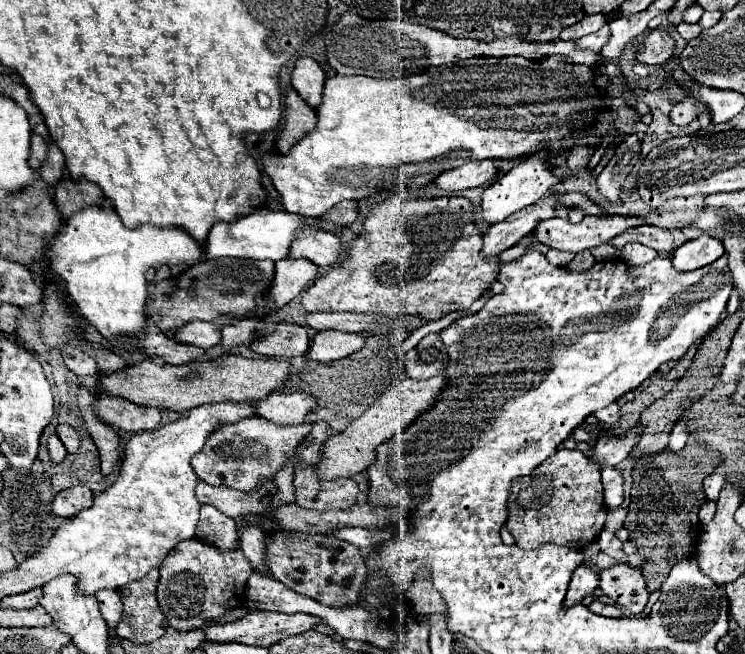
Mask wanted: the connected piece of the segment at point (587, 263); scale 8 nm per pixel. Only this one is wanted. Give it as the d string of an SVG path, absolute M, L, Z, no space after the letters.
M583 251L583 253L577 253L573 261L565 265L565 269L567 271L589 271L591 265L595 265L595 257L589 251Z

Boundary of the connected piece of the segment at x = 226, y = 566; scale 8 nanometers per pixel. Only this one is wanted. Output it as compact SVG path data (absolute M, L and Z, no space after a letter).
M187 539L187 543L179 543L167 555L159 573L157 601L167 623L175 631L195 631L209 621L225 617L239 603L245 603L245 587L253 571L241 549L219 551L199 539Z

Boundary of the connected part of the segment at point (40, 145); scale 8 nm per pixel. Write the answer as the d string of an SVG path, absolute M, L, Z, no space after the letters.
M33 133L31 135L31 159L29 159L31 167L39 169L45 163L45 159L47 159L47 151L49 151L47 141L43 137L39 137L37 133Z

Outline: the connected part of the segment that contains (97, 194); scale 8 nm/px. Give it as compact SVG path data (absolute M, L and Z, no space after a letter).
M65 175L63 183L59 183L59 187L55 187L53 201L55 201L61 217L71 217L75 211L81 211L85 207L103 205L105 195L95 183L89 183L85 179L75 183L69 179L69 175Z

